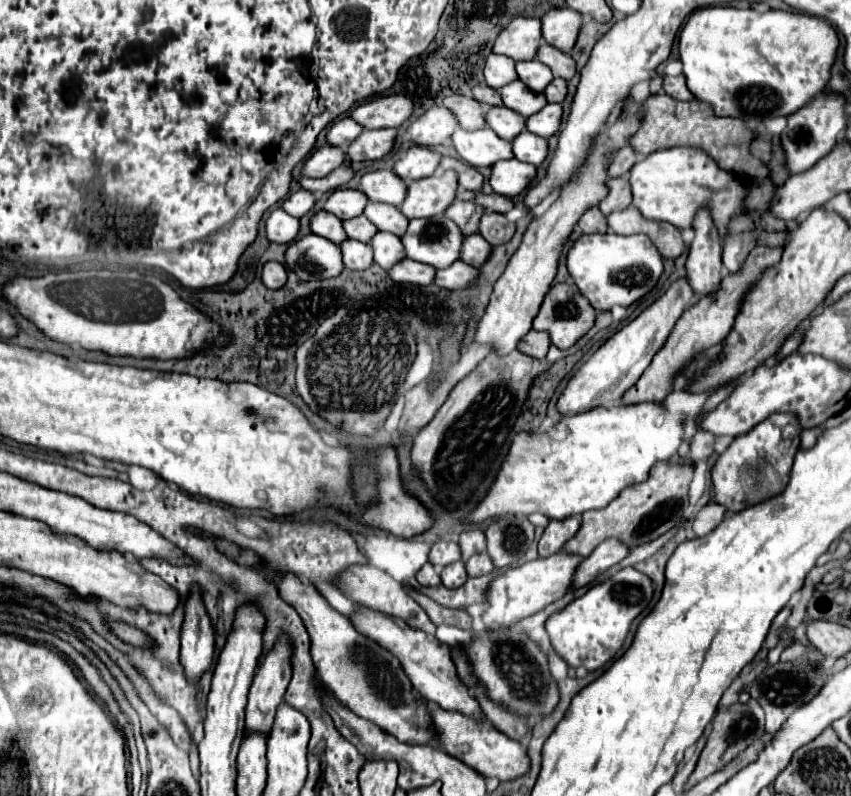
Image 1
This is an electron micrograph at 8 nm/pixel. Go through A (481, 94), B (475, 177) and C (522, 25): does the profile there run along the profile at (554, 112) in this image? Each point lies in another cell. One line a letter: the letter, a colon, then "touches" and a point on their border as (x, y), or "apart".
A: apart
B: apart
C: apart

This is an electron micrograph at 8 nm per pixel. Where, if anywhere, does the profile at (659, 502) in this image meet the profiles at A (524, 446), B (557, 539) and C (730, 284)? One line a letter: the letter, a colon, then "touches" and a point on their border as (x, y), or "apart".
A: touches (630, 485)
B: touches (573, 534)
C: apart

